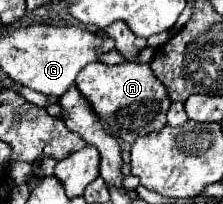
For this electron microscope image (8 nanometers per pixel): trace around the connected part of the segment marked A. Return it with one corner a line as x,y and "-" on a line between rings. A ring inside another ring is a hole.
94,62
78,74
76,88
92,104
94,112
104,124
104,130
118,140
132,144
136,138
166,126
166,112
172,102
168,98
166,86
152,74
150,64
124,62
108,66
104,62

